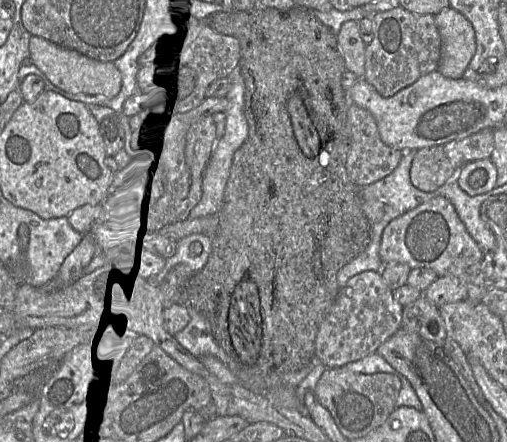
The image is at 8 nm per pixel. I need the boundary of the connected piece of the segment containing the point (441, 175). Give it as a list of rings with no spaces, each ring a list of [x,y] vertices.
[[[443,145],[415,151],[410,168],[411,183],[424,192],[432,192],[456,176],[458,169],[449,161]]]

